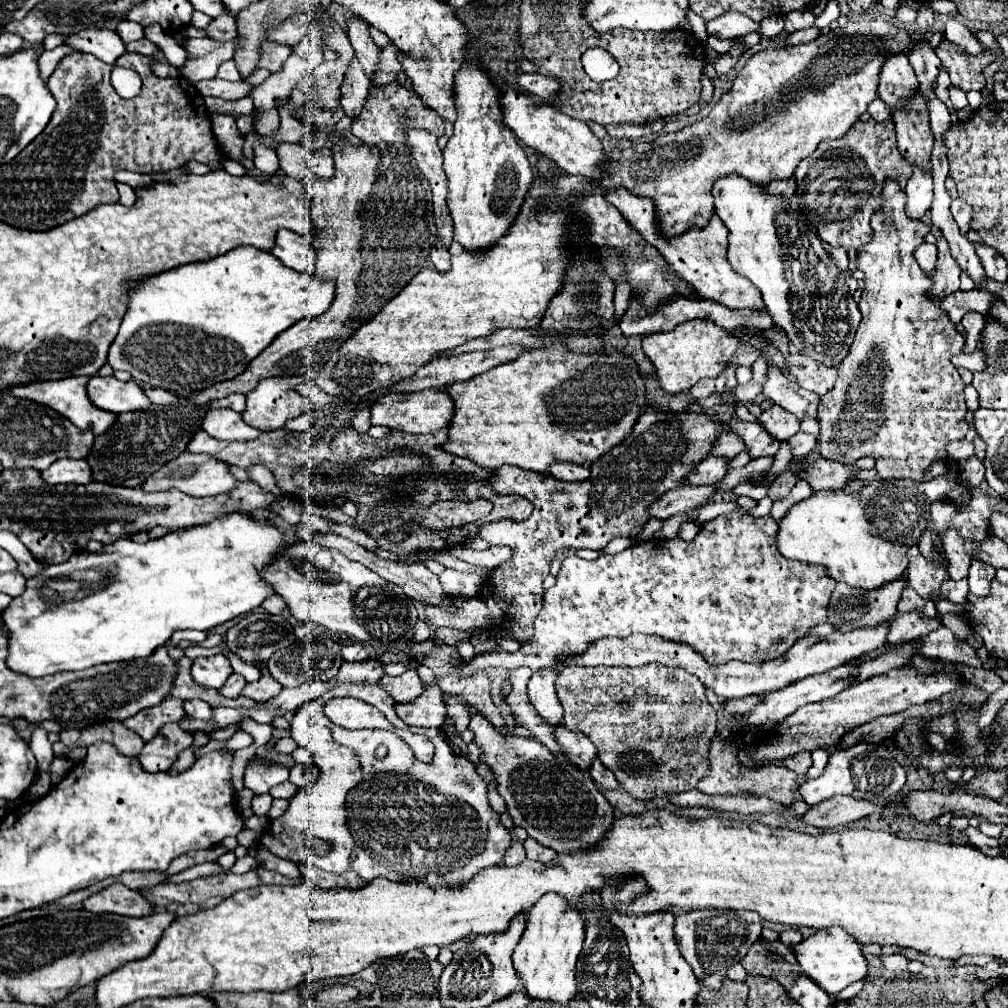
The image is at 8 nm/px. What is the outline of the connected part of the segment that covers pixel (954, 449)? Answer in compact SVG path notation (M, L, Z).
M958 440L958 442L952 442L952 446L948 446L948 454L952 460L968 460L974 456L974 446L972 442Z

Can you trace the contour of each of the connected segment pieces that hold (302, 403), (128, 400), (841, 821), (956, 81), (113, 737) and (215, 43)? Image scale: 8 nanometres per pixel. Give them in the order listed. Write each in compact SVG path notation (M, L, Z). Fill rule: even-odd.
M266 378L246 396L242 420L256 430L282 430L288 420L310 410L308 402L292 390L300 378Z
M92 376L88 382L88 396L98 408L114 414L130 410L148 410L152 404L138 384L134 384L132 380L120 382L114 376Z
M836 796L826 802L820 802L818 806L810 806L810 810L800 816L802 822L822 828L822 830L832 830L846 826L848 822L856 822L868 814L882 812L884 804L874 804L866 800L856 800L850 796Z
M944 40L936 48L938 58L950 72L950 80L954 86L968 90L982 90L986 86L986 80L982 76L982 70L994 60L990 48L986 48L984 56L970 56L966 58L966 50L962 46L956 46L948 40Z
M116 720L82 730L82 736L76 746L84 746L84 744L90 746L90 742L98 742L98 740L110 742L122 756L130 756L130 758L138 758L144 746L144 740L140 736L136 736L132 730L128 730L122 722Z
M190 38L184 42L184 48L188 52L188 62L182 68L182 76L196 84L204 78L216 76L218 66L234 56L234 50L238 48L238 38L228 42L212 38Z

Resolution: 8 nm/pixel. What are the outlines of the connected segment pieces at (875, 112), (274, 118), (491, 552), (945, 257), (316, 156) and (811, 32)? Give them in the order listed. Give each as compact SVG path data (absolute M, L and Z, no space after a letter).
M876 98L876 100L870 102L870 106L868 106L868 114L870 114L876 122L884 122L884 120L890 118L890 108L888 108L880 98Z
M270 110L270 112L264 112L258 120L258 134L262 136L268 136L272 138L280 128L280 116L278 116L278 110Z
M458 546L456 552L454 552L460 560L472 564L472 566L480 566L480 568L498 568L502 562L506 562L510 558L510 548L506 546L490 546L482 552L476 552L472 548L462 548Z
M940 238L936 242L938 246L938 268L932 276L934 286L930 288L930 298L944 298L952 292L956 292L960 288L960 270L958 270L958 262L954 262L950 248L946 246L946 238Z
M328 148L312 152L312 156L308 158L308 168L316 178L331 178L335 171L332 152Z
M812 26L812 28L804 28L804 30L798 30L798 32L790 34L790 36L788 36L788 40L786 40L786 44L800 44L800 42L810 42L810 40L814 40L818 34L820 34L820 30L818 30L816 26Z

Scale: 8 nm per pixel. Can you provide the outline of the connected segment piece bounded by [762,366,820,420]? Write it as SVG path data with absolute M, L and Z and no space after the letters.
M770 366L768 380L766 380L762 392L764 392L764 396L768 400L772 400L774 404L790 410L798 418L810 416L810 418L818 420L818 402L820 402L820 396L814 394L814 392L810 392L810 390L802 390L798 384L790 382L780 372L778 366Z

